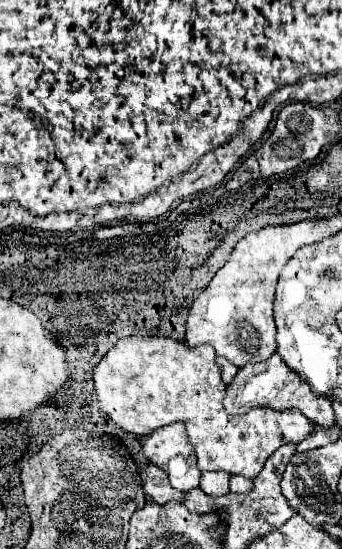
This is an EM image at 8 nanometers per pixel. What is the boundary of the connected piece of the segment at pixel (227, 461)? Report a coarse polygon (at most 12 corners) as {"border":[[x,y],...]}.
{"border":[[123,337],[103,411],[145,437],[181,421],[201,471],[257,477],[313,433],[295,409],[227,415],[215,349]]}

